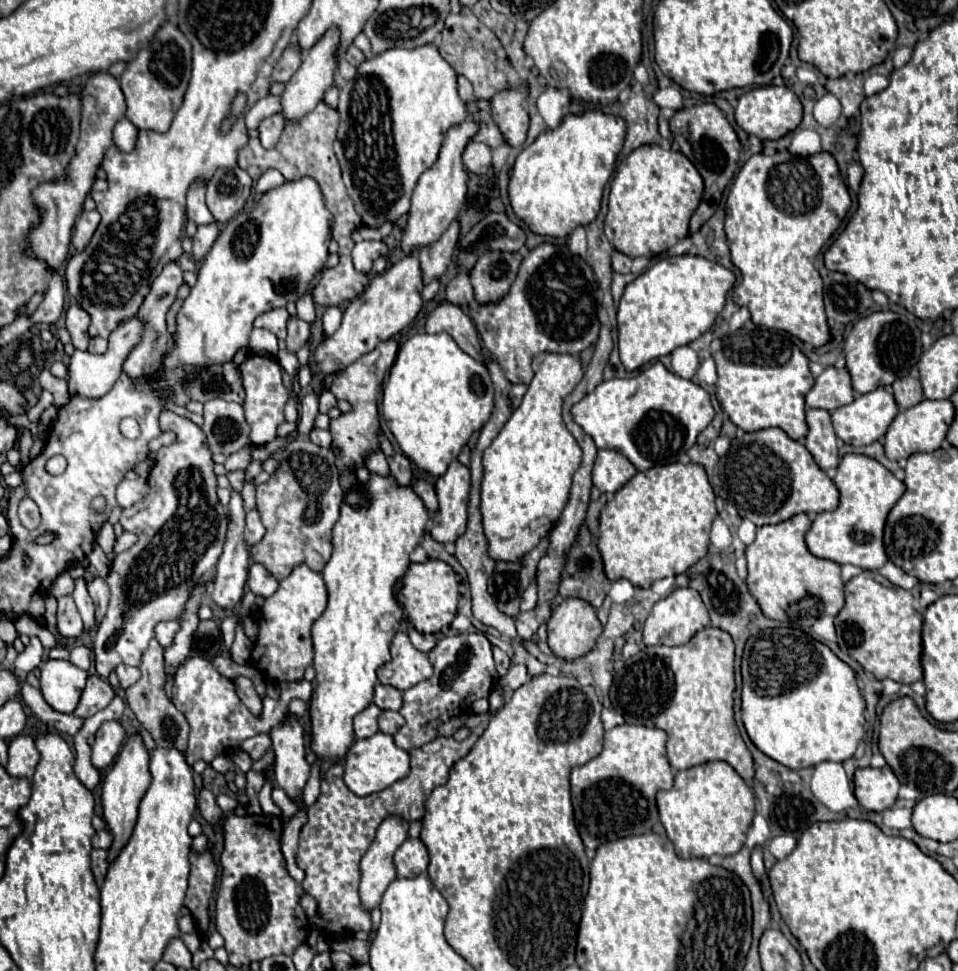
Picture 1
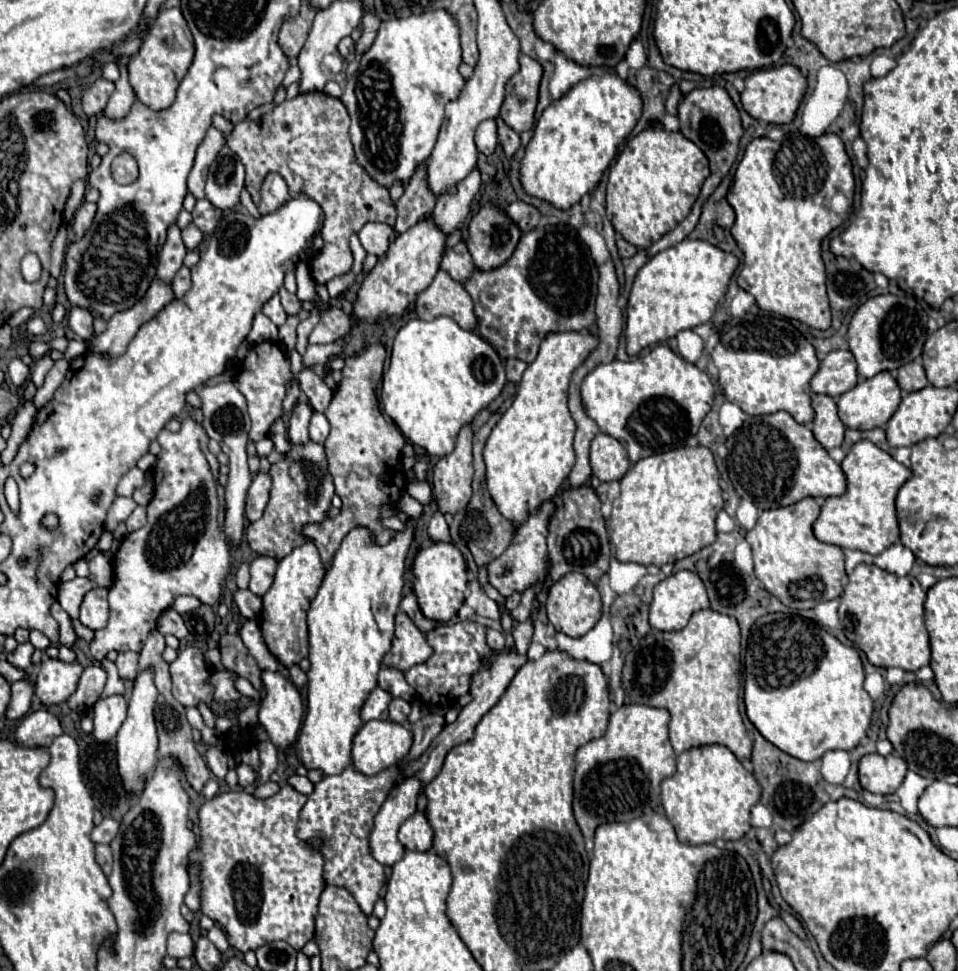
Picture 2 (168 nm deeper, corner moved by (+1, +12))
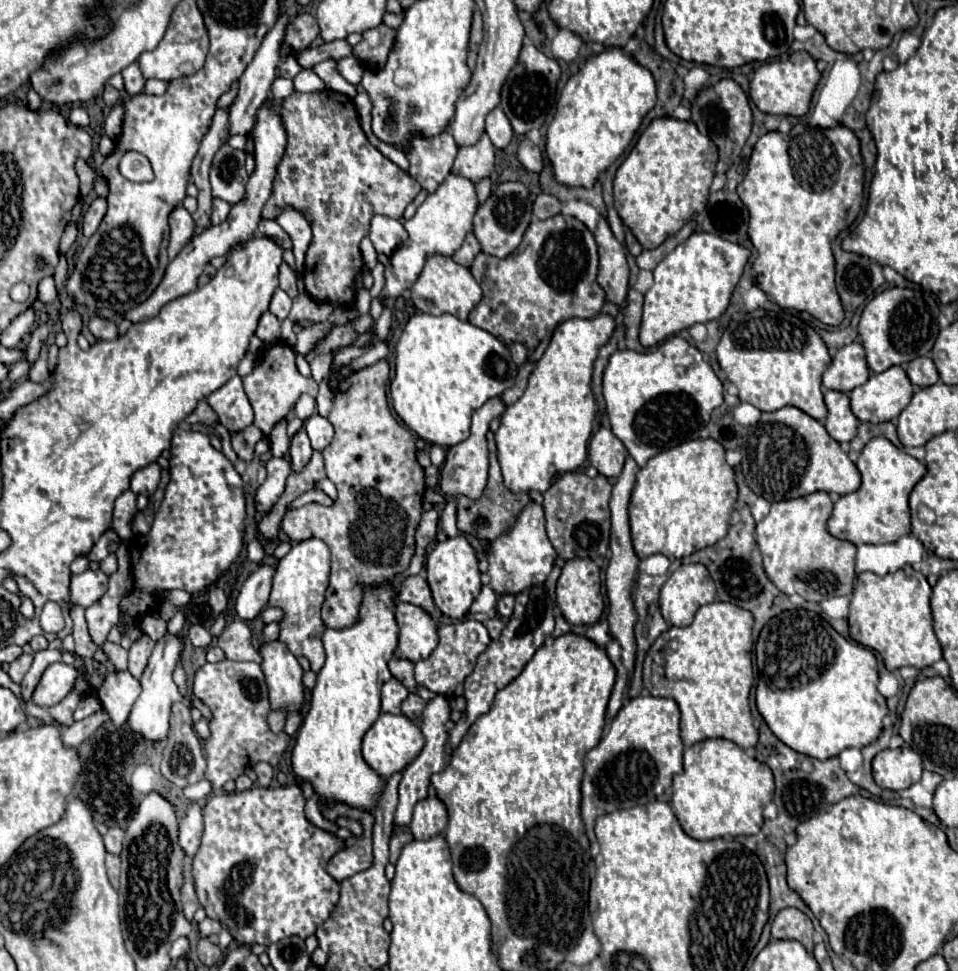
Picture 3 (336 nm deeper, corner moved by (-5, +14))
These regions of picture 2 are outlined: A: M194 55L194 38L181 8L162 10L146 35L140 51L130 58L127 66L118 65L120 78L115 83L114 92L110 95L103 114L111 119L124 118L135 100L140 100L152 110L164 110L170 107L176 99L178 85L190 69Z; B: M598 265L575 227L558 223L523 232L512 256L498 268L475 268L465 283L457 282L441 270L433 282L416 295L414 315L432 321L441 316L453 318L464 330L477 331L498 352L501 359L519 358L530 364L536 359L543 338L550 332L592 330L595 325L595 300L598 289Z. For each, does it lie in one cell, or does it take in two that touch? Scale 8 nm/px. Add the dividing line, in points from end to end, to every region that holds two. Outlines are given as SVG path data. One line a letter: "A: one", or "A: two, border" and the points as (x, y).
A: two, border (127, 66), (128, 81), (137, 99)
B: two, border (463, 283), (464, 288), (473, 301), (477, 330)

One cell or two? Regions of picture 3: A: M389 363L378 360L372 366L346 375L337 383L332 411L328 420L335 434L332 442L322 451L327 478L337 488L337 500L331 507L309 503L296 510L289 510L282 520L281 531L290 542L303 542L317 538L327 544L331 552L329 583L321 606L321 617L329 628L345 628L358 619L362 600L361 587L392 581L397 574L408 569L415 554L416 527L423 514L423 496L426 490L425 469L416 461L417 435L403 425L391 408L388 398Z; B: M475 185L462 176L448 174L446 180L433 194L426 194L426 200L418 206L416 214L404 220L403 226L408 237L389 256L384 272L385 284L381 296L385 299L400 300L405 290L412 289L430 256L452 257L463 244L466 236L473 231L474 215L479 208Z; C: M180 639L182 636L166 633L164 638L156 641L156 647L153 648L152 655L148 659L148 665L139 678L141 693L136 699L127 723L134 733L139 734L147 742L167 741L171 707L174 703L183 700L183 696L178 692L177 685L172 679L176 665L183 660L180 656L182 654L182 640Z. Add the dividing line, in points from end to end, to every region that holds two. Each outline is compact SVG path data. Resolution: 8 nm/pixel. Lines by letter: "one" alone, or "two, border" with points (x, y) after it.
A: one
B: one
C: one

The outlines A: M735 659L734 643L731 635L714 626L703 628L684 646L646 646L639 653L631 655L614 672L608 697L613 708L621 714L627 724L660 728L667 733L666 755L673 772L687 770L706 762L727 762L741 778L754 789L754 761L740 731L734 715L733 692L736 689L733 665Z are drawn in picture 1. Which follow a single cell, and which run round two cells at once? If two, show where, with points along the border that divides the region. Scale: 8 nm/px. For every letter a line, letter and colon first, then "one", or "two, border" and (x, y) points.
A: one

